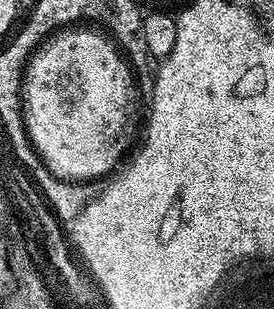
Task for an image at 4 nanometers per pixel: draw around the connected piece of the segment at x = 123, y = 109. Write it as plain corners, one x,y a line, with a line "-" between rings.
70,28
55,33
31,58
27,61
26,71
23,73
23,120
31,144
37,149
39,156
53,175
61,180
85,182
98,179
99,176
109,175
110,171
129,148
138,126
138,98
136,84
127,62
118,54
119,47
107,36
104,37
90,30

